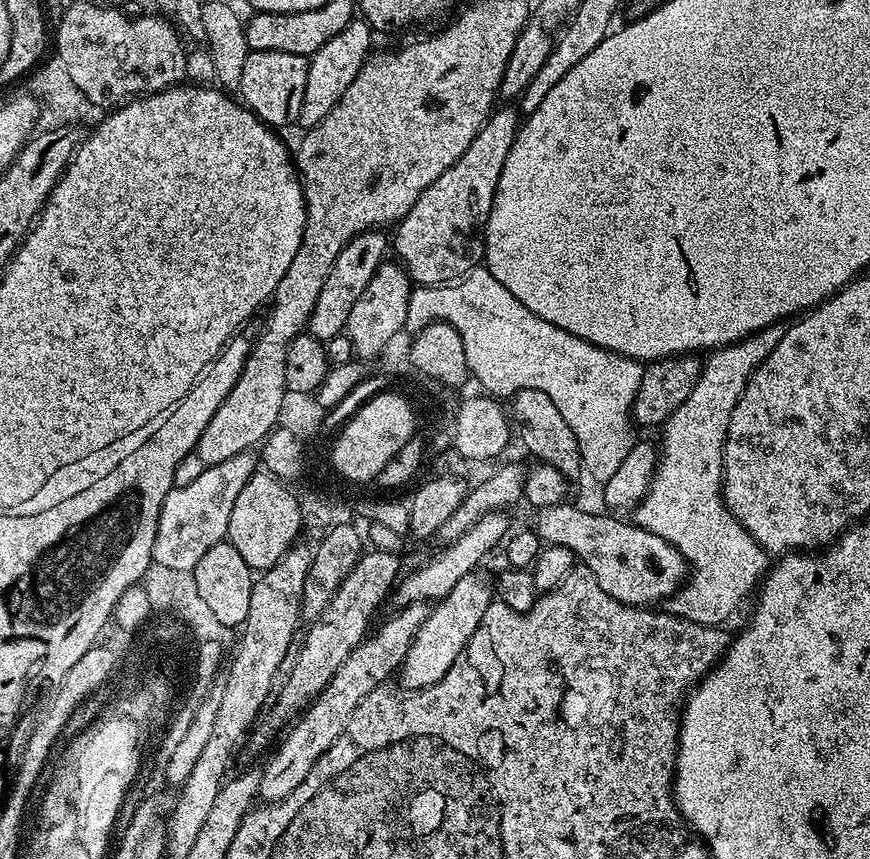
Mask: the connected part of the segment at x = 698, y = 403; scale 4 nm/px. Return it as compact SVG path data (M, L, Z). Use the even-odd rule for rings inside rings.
M787 323L771 324L733 344L715 349L709 355L712 357L703 361L698 382L694 390L690 390L690 398L686 398L686 402L682 402L682 406L678 406L678 410L674 410L674 414L670 414L670 418L662 425L664 437L658 440L656 472L652 475L648 493L634 509L634 523L674 545L690 569L679 590L666 601L666 611L671 616L686 618L690 622L711 628L723 625L723 620L748 595L749 599L768 575L769 553L764 551L761 544L744 529L742 522L738 522L738 518L734 518L732 511L724 505L724 443L730 426L730 414L734 406L738 406L738 398L742 398L748 379L756 372L756 367L771 354L774 346L782 342L788 330Z

